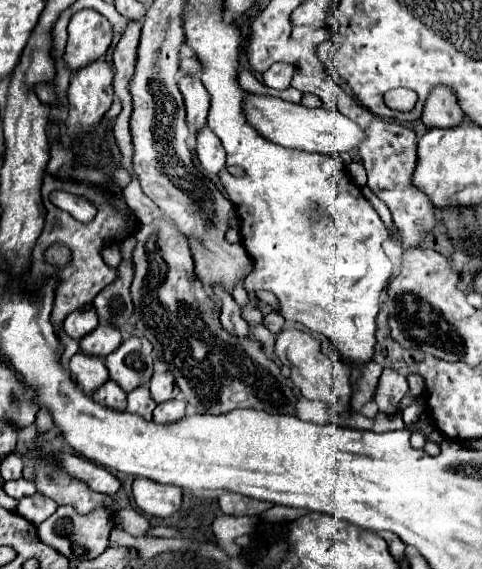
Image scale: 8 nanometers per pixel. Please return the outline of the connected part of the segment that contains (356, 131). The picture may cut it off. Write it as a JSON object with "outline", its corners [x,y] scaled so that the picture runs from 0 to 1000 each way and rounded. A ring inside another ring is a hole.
{"outline":[[[515,165],[510,179],[506,179],[506,197],[515,204],[515,214],[548,243],[564,246],[568,253],[593,257],[593,260],[701,274],[701,271],[714,271],[714,267],[730,267],[734,260],[743,260],[759,246],[755,228],[734,211],[705,200],[701,193],[635,190],[627,183],[589,179],[589,176],[577,176],[577,172],[564,172],[564,169]]]}

